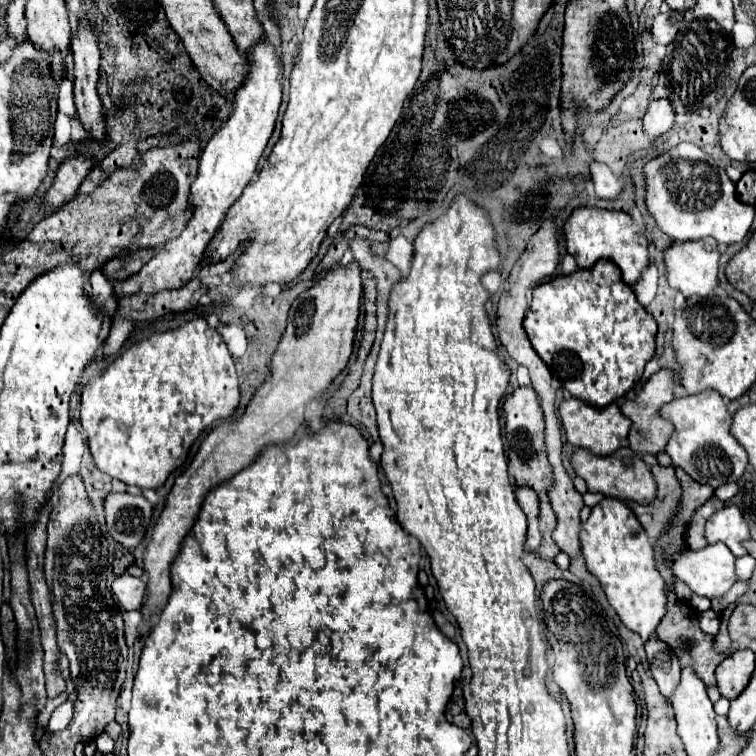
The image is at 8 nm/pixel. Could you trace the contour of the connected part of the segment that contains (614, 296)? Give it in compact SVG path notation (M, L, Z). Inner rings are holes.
M600 260L590 270L576 270L570 276L556 276L554 280L536 286L530 310L524 318L524 328L552 376L558 378L574 398L596 408L606 408L606 404L612 404L630 392L642 380L644 366L654 356L656 320L640 306L634 290L622 280L620 268L608 260Z

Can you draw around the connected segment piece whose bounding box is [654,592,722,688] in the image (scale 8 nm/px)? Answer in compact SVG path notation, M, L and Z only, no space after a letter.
M668 592L668 612L666 612L666 616L662 618L662 622L658 624L658 628L656 628L656 632L654 632L654 638L662 640L664 644L670 646L670 650L674 652L674 656L678 656L678 662L680 662L682 668L690 666L690 668L694 670L694 674L700 676L700 680L702 680L708 688L714 688L714 686L716 686L714 670L716 670L716 666L720 664L722 656L716 654L714 648L712 648L714 638L708 636L708 634L704 634L704 632L700 630L700 626L698 626L698 612L696 612L692 606L688 606L686 602L678 600L674 592Z

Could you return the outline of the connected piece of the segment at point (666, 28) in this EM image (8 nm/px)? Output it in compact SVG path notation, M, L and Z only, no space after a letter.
M666 12L666 14L658 14L654 18L654 24L652 24L652 38L654 42L658 44L670 44L676 34L678 34L678 28L680 28L680 22L682 22L682 14L678 12Z

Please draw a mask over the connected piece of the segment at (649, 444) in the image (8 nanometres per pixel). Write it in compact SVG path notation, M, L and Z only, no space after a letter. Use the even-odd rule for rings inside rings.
M662 368L660 372L652 374L644 384L642 388L638 390L636 394L636 400L632 402L626 402L622 406L622 412L626 418L632 420L632 430L628 434L628 440L630 440L630 448L632 450L638 450L640 454L658 454L664 450L664 446L668 444L670 440L670 432L674 432L674 424L670 424L668 420L662 420L660 416L660 408L664 404L668 404L670 400L674 400L674 386L676 386L676 378L674 378L674 372L670 368Z

